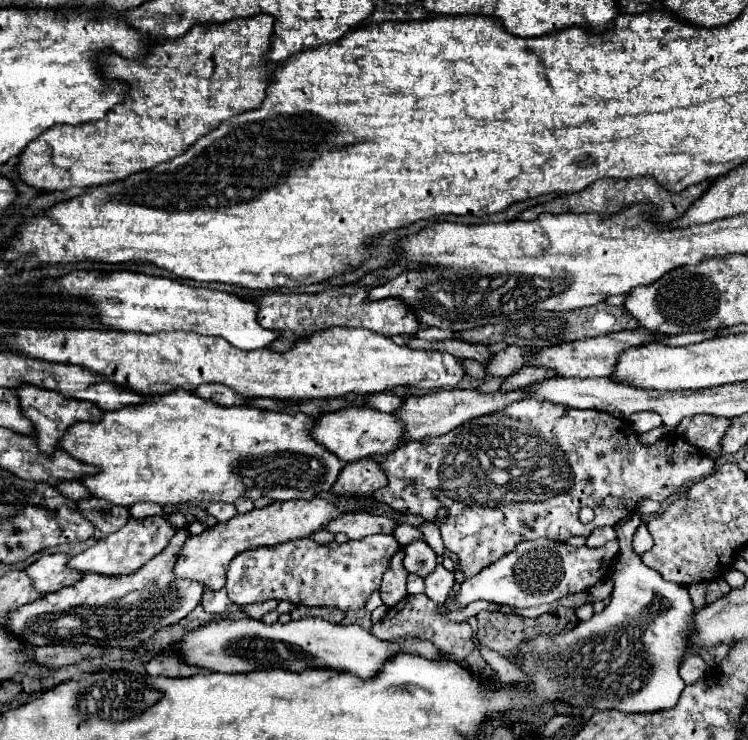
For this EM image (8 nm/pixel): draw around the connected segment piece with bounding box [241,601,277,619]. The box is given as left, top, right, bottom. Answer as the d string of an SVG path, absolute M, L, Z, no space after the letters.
M267 601L267 603L261 603L261 605L247 605L247 607L241 607L243 611L249 613L249 617L255 617L255 619L261 619L261 615L265 615L267 611L275 609L275 601Z

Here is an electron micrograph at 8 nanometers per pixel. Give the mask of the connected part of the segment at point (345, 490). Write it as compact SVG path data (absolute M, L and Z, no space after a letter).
M361 459L347 463L341 473L337 483L333 483L331 493L333 495L353 495L353 497L371 497L377 489L385 487L387 479L383 471L379 469L377 461L373 459Z

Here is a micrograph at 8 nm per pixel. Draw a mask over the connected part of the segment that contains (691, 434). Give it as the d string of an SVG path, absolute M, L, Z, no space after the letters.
M691 415L679 423L679 435L701 451L718 453L721 450L721 437L727 427L729 419L713 415Z

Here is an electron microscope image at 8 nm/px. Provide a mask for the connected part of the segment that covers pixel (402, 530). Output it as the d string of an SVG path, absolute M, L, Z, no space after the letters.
M399 523L399 525L395 527L395 531L393 531L393 537L399 541L401 547L407 545L407 543L411 543L411 541L415 541L415 539L423 539L421 531L415 529L415 527L409 527L407 523Z

